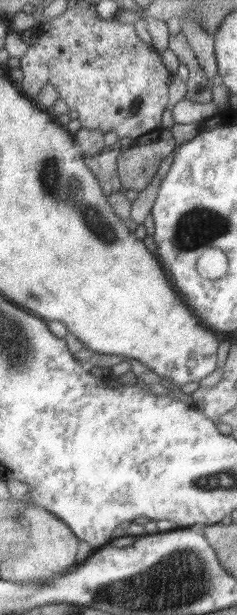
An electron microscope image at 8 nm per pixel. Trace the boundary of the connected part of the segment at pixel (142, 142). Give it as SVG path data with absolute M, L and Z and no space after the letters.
M161 127L125 143L117 158L124 191L144 190L155 178L160 162L170 156L174 146L176 141L172 131Z

